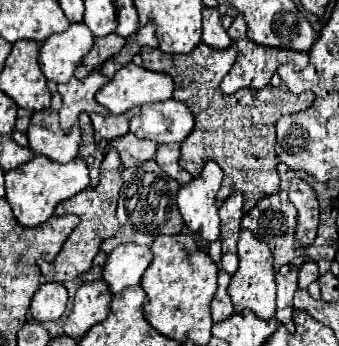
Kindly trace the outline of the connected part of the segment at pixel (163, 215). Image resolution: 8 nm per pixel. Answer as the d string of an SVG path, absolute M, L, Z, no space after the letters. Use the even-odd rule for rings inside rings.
M144 161L136 169L122 171L122 193L118 199L118 221L120 231L102 243L102 251L110 253L118 245L136 243L136 245L152 245L158 235L178 235L184 231L184 221L180 211L176 209L176 193L180 185L170 179L156 161Z

